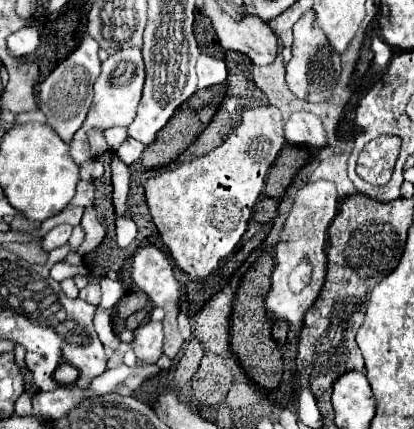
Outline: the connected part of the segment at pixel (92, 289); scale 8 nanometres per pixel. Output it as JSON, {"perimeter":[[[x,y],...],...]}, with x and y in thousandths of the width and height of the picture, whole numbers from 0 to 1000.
{"perimeter":[[[215,660],[205,674],[191,678],[191,692],[220,711],[239,711],[244,697],[244,669],[234,660]]]}

